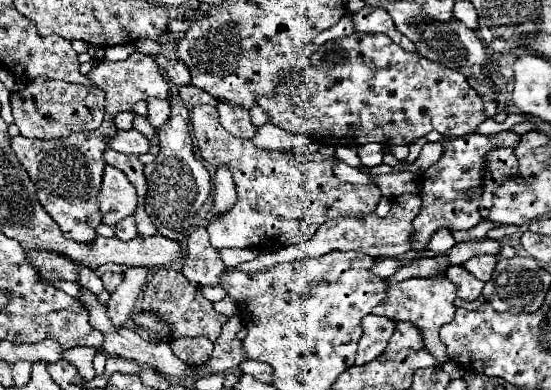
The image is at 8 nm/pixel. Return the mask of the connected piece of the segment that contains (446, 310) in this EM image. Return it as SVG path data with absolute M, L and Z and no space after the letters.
M427 277L427 279L405 279L401 283L393 283L387 287L387 297L373 309L377 315L391 317L393 321L411 321L423 333L425 347L439 359L439 366L447 361L445 347L439 341L439 327L451 323L455 317L455 285L445 277Z

